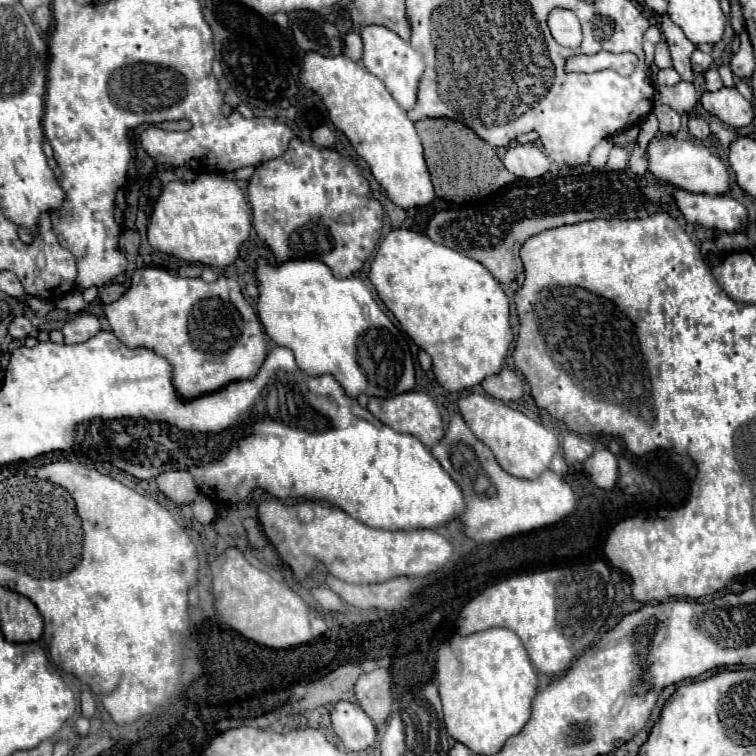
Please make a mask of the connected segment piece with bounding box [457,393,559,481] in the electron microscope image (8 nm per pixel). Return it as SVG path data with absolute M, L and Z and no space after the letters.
M469 393L467 397L461 397L457 405L463 421L469 425L473 435L493 451L503 471L531 481L549 469L553 455L559 451L559 439L541 423L529 419L521 411L513 411L503 401L497 401L485 393Z

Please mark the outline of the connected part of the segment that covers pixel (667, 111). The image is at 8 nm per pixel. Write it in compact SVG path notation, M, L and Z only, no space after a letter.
M655 105L653 107L653 113L657 115L659 119L659 131L663 135L675 135L681 127L681 117L667 105Z

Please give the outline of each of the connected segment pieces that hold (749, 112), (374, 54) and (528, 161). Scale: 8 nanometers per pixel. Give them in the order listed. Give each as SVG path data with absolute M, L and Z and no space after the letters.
M719 89L715 93L701 95L701 107L719 117L725 125L741 129L751 125L755 113L753 105L737 89Z
M365 25L361 29L361 39L365 45L363 65L367 67L367 71L385 83L387 91L403 109L411 109L415 105L415 89L419 77L423 75L423 59L419 57L419 53L415 53L415 49L407 41L403 41L397 33L383 25Z
M535 143L511 145L503 155L505 167L517 177L541 177L549 171L549 159L539 151Z

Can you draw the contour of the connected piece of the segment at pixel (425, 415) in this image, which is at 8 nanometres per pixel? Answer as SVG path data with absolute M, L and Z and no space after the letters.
M407 391L395 397L369 397L369 405L367 409L385 425L391 425L391 429L399 429L401 433L411 433L415 437L419 437L419 441L423 441L423 445L433 447L435 443L441 441L443 437L443 421L441 421L441 413L435 405L435 401L419 391Z

